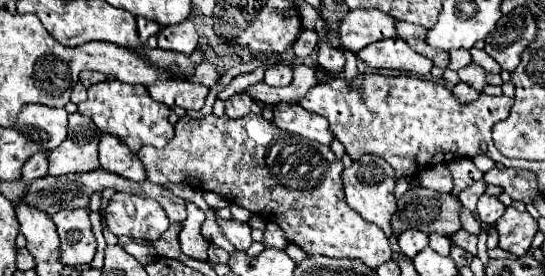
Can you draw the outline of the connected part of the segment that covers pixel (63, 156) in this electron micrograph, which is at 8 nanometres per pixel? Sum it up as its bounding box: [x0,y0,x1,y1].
[49,115,101,175]

